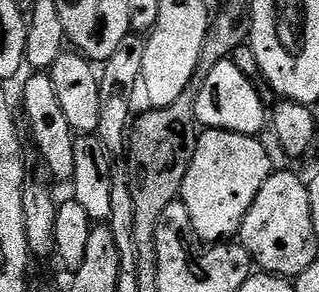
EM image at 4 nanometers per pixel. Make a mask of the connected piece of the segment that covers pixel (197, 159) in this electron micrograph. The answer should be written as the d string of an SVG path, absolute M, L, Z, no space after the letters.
M206 129L193 149L193 159L179 195L180 201L187 204L194 235L205 244L232 239L241 229L243 216L255 204L259 188L263 188L272 173L274 168L260 137Z

